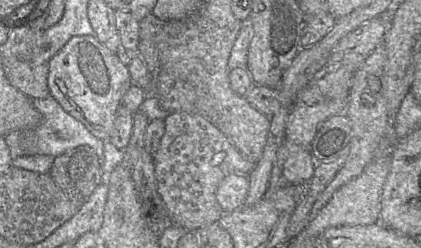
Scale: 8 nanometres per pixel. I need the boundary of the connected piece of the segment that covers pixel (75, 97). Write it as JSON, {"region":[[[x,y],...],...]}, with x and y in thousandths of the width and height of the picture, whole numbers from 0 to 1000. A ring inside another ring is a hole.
{"region":[[[192,141],[166,153],[112,250],[112,347],[119,383],[145,423],[152,448],[192,492],[216,540],[238,565],[259,569],[285,403],[316,339],[302,266],[302,238],[311,222],[297,202],[266,214],[230,161],[226,141]]]}

